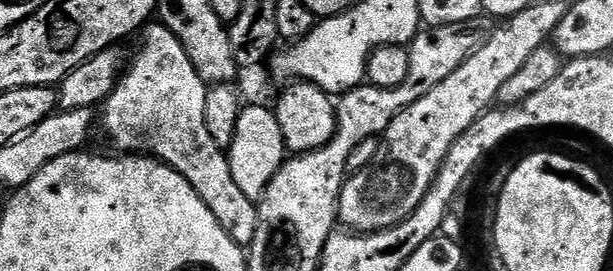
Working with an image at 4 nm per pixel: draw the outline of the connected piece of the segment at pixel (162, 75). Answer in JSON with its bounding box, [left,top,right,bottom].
[97,22,259,246]

